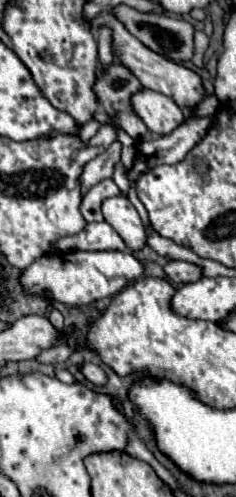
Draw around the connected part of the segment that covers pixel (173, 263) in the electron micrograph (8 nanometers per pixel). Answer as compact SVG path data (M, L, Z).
M169 260L165 264L165 274L173 284L187 284L187 282L197 282L199 278L203 278L201 266L189 264L183 260Z

